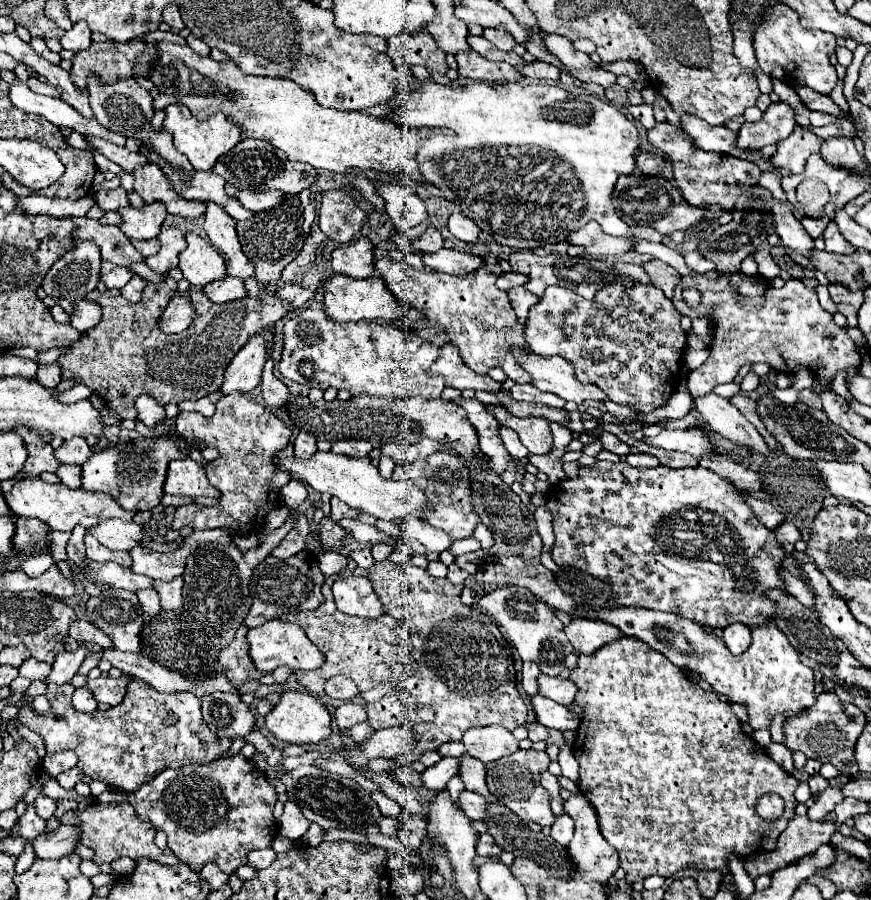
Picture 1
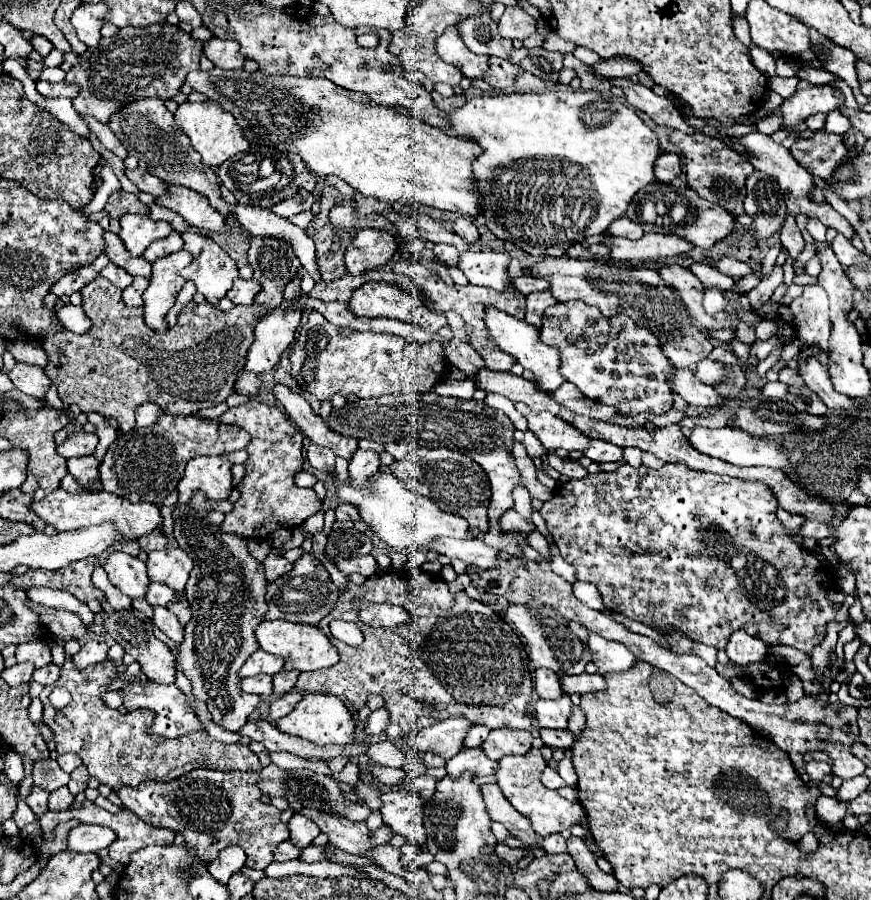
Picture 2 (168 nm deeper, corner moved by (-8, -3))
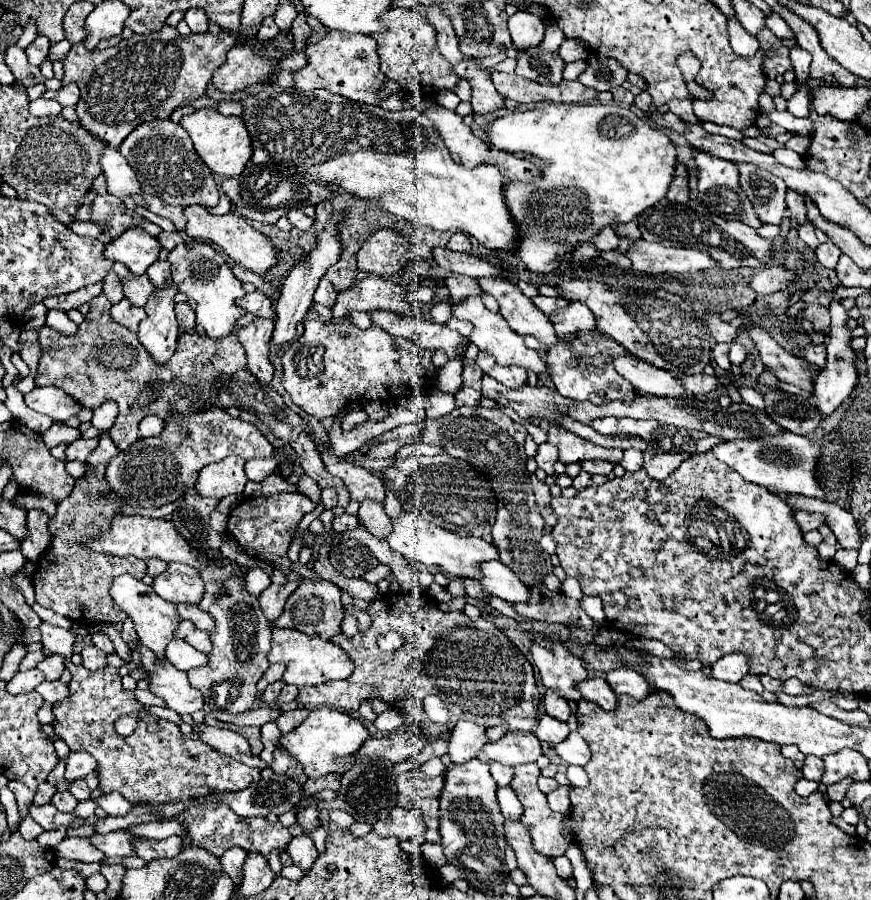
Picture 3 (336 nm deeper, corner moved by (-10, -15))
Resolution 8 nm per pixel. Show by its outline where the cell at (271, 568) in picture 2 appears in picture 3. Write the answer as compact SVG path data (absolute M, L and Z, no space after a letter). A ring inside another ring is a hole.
M284 583L284 585L270 585L268 589L264 589L260 595L258 595L258 601L260 601L260 607L266 615L268 621L274 621L280 613L282 613L282 607L286 603L286 599L290 597L290 593L296 589L298 585L296 583Z

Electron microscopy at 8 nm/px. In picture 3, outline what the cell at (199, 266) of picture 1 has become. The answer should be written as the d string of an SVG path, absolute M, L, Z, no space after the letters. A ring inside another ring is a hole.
M182 243L170 251L168 261L172 263L172 279L178 285L180 293L186 293L188 299L194 299L198 303L196 321L198 325L204 327L206 335L220 339L232 333L236 319L244 315L244 311L234 305L234 299L242 297L244 289L242 289L242 283L228 269L226 259L212 245Z

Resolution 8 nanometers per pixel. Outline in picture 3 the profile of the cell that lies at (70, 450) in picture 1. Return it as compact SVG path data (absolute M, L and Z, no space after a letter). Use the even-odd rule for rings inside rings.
M76 439L66 447L66 461L88 461L88 455L98 447L98 439Z

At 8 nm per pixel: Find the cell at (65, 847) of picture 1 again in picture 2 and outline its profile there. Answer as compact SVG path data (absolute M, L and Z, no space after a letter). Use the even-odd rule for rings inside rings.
M78 825L68 835L68 849L82 853L98 853L114 843L116 833L102 825Z

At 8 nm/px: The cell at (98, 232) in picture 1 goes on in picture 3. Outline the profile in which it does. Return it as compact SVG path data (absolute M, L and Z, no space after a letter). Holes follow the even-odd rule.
M114 263L112 271L120 277L122 285L124 285L124 295L138 307L144 307L148 301L148 295L154 291L154 285L150 283L148 275L132 275L132 271L128 271L128 267L124 267L124 263Z

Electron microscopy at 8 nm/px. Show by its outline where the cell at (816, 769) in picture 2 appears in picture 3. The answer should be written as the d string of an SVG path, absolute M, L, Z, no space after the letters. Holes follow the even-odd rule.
M808 755L806 761L804 761L804 765L802 765L802 773L804 773L804 779L820 783L822 775L824 775L824 763L822 763L822 759L814 757L814 755Z

